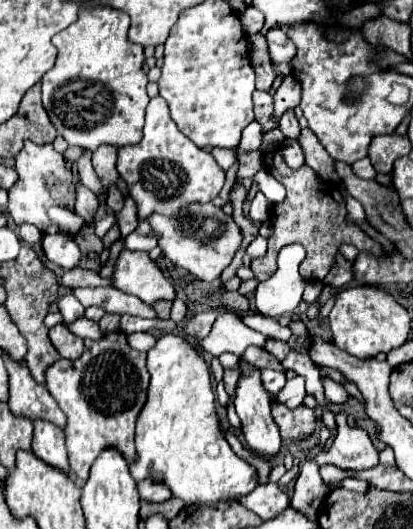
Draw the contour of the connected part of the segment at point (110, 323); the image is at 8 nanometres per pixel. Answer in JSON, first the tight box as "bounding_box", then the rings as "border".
{"bounding_box":[100,313,120,335],"border":[[[106,313],[106,315],[100,319],[100,329],[102,329],[104,335],[114,333],[114,331],[120,331],[120,315]]]}

